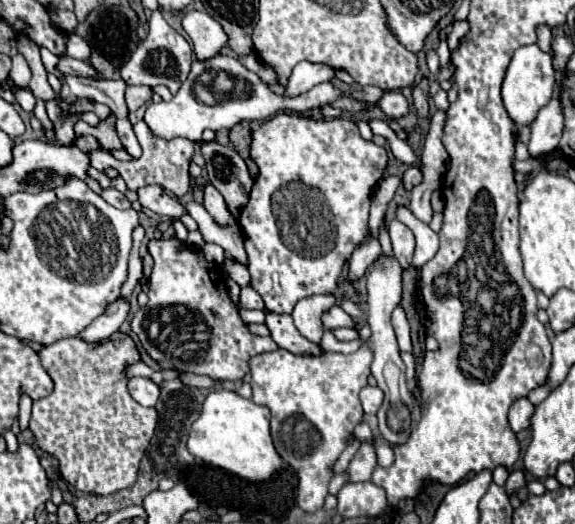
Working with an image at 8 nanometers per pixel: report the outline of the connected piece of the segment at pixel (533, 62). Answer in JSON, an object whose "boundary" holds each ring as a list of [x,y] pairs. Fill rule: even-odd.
{"boundary":[[[537,44],[515,50],[511,64],[507,68],[507,74],[503,78],[503,86],[501,86],[501,98],[503,98],[509,118],[515,124],[529,126],[537,118],[537,112],[551,100],[555,86],[557,86],[557,80],[555,80],[555,70],[551,66],[551,54],[541,52]]]}

